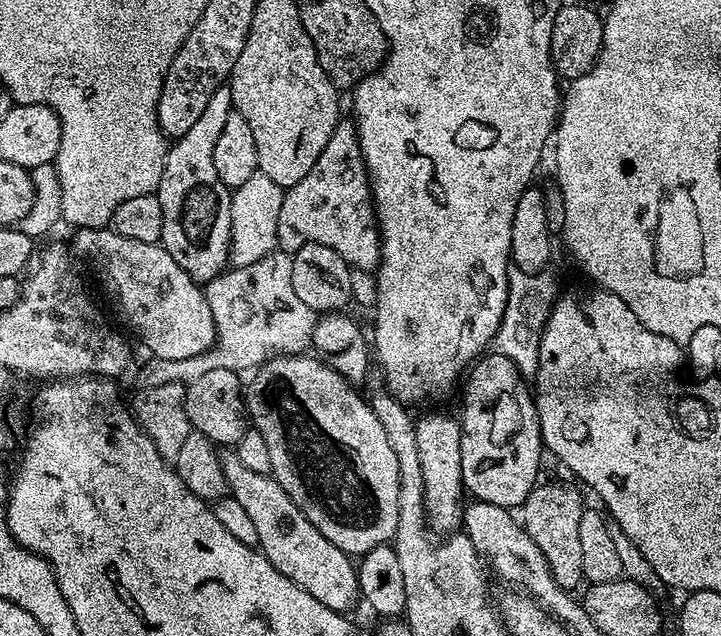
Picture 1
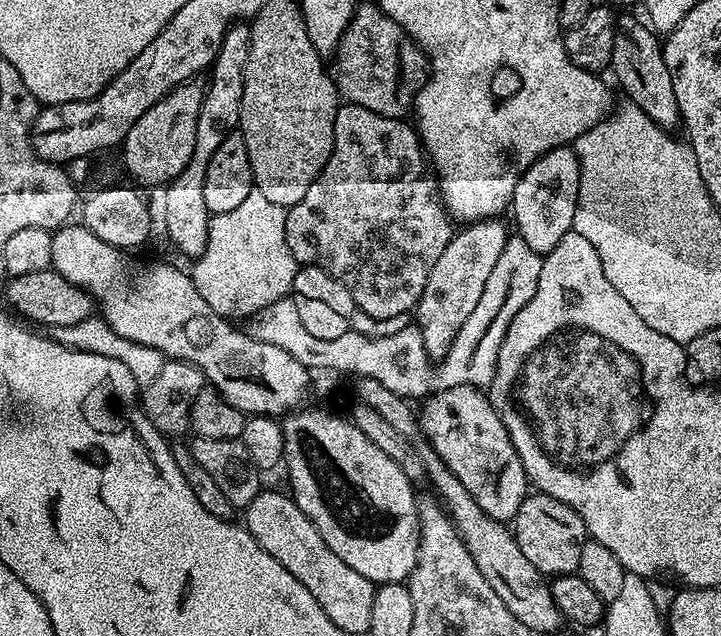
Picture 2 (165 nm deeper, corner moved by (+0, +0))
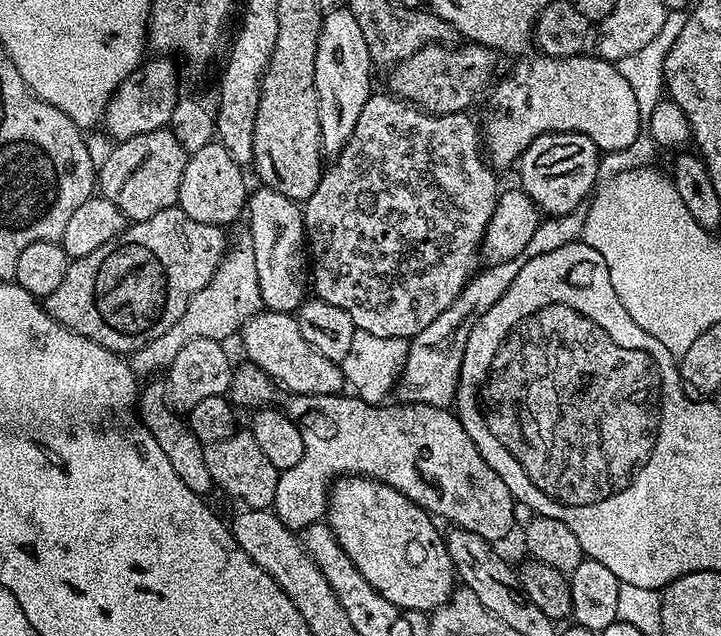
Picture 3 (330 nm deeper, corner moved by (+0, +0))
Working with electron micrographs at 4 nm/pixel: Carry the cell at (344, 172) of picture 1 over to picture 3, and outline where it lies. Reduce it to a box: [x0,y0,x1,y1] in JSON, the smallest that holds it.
[302,94,498,341]

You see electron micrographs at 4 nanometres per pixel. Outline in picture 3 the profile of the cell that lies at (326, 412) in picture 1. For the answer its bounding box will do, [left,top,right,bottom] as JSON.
[326,476,454,613]

